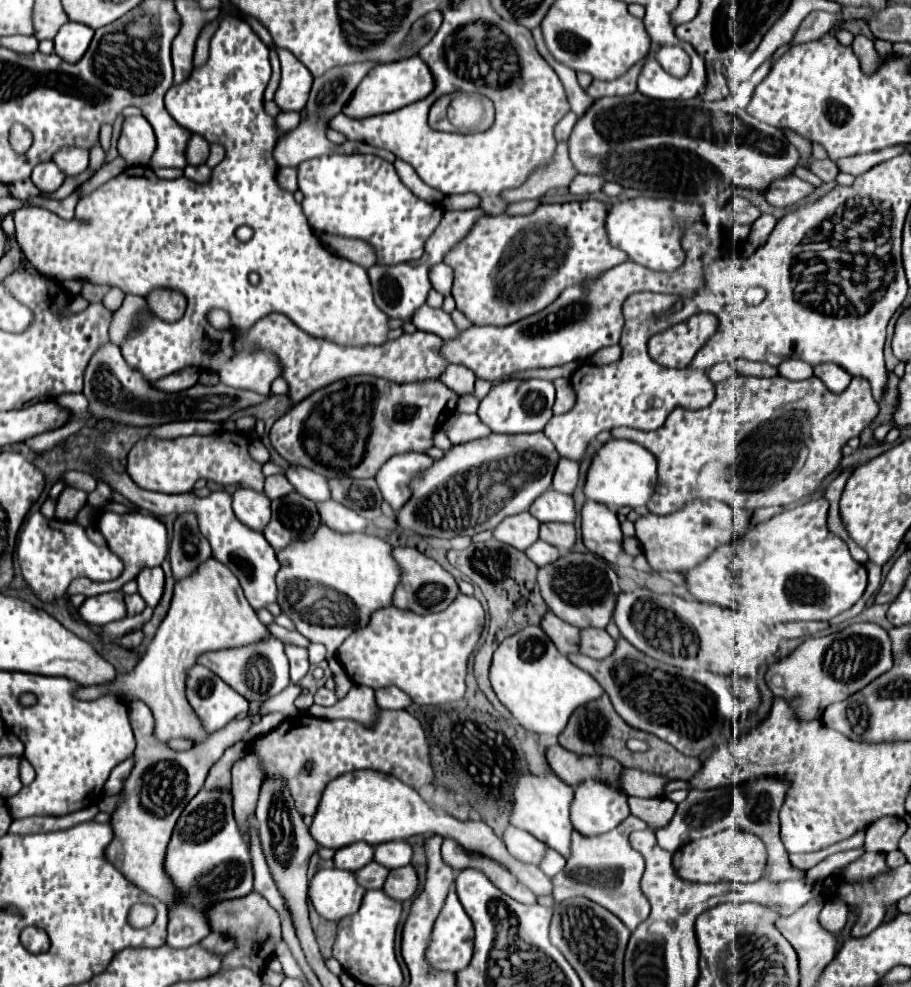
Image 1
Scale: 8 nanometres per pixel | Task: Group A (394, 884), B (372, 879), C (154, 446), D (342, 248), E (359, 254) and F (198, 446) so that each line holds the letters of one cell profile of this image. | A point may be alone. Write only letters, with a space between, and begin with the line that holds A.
A
B
C F
D E

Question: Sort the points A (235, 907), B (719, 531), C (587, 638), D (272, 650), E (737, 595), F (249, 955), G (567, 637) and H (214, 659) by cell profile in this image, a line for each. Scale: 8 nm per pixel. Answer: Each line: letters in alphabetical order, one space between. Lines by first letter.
A F
B
C
D H
E
G

